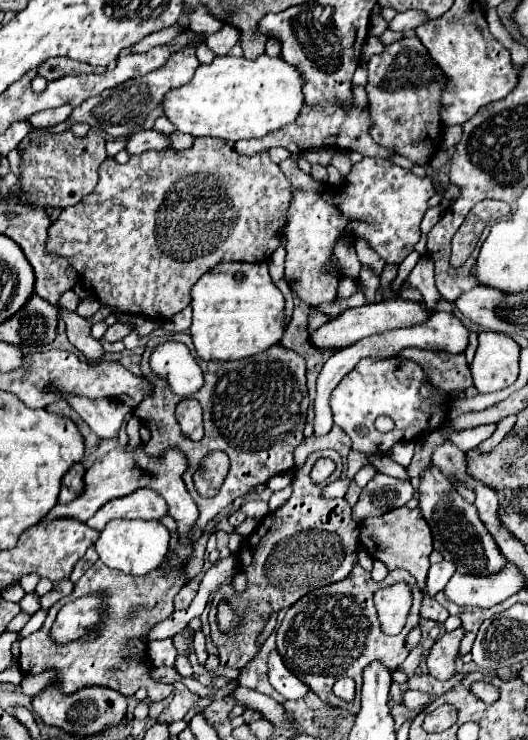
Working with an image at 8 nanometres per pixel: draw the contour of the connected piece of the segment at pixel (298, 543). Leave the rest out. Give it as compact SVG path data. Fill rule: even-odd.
M326 449L312 453L302 469L294 473L292 479L292 495L290 499L276 509L274 513L266 515L260 527L248 535L238 551L240 559L240 573L246 575L246 589L242 595L237 595L234 585L222 585L211 595L209 608L210 637L218 648L220 663L228 667L242 669L252 657L258 653L258 637L266 625L266 619L282 609L292 607L304 593L324 587L334 581L342 581L356 563L356 545L358 535L356 521L352 519L352 507L344 499L322 499L320 485L310 478L314 463L320 457L332 457L336 461L336 471L324 481L332 483L340 477L342 459L336 451ZM220 599L232 603L236 611L242 615L242 625L238 627L234 636L222 634L218 628L216 615Z

